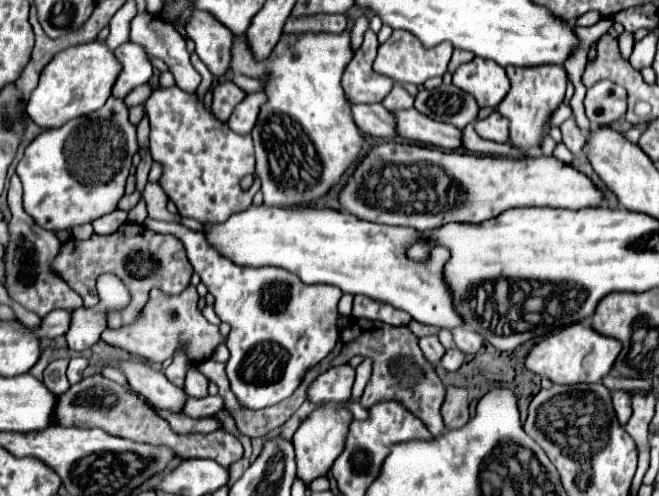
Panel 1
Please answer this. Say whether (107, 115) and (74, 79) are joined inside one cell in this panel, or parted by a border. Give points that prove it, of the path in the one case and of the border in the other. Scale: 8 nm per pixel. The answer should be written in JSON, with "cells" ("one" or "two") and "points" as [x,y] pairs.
{"cells":"two","points":[[43,130],[61,128],[66,122],[74,118],[87,116],[98,111],[104,106],[106,100],[111,95]]}

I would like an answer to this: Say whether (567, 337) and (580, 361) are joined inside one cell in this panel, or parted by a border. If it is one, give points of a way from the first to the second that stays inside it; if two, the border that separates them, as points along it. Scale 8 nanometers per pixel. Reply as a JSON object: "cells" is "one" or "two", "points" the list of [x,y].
{"cells":"one","points":[[576,349]]}

